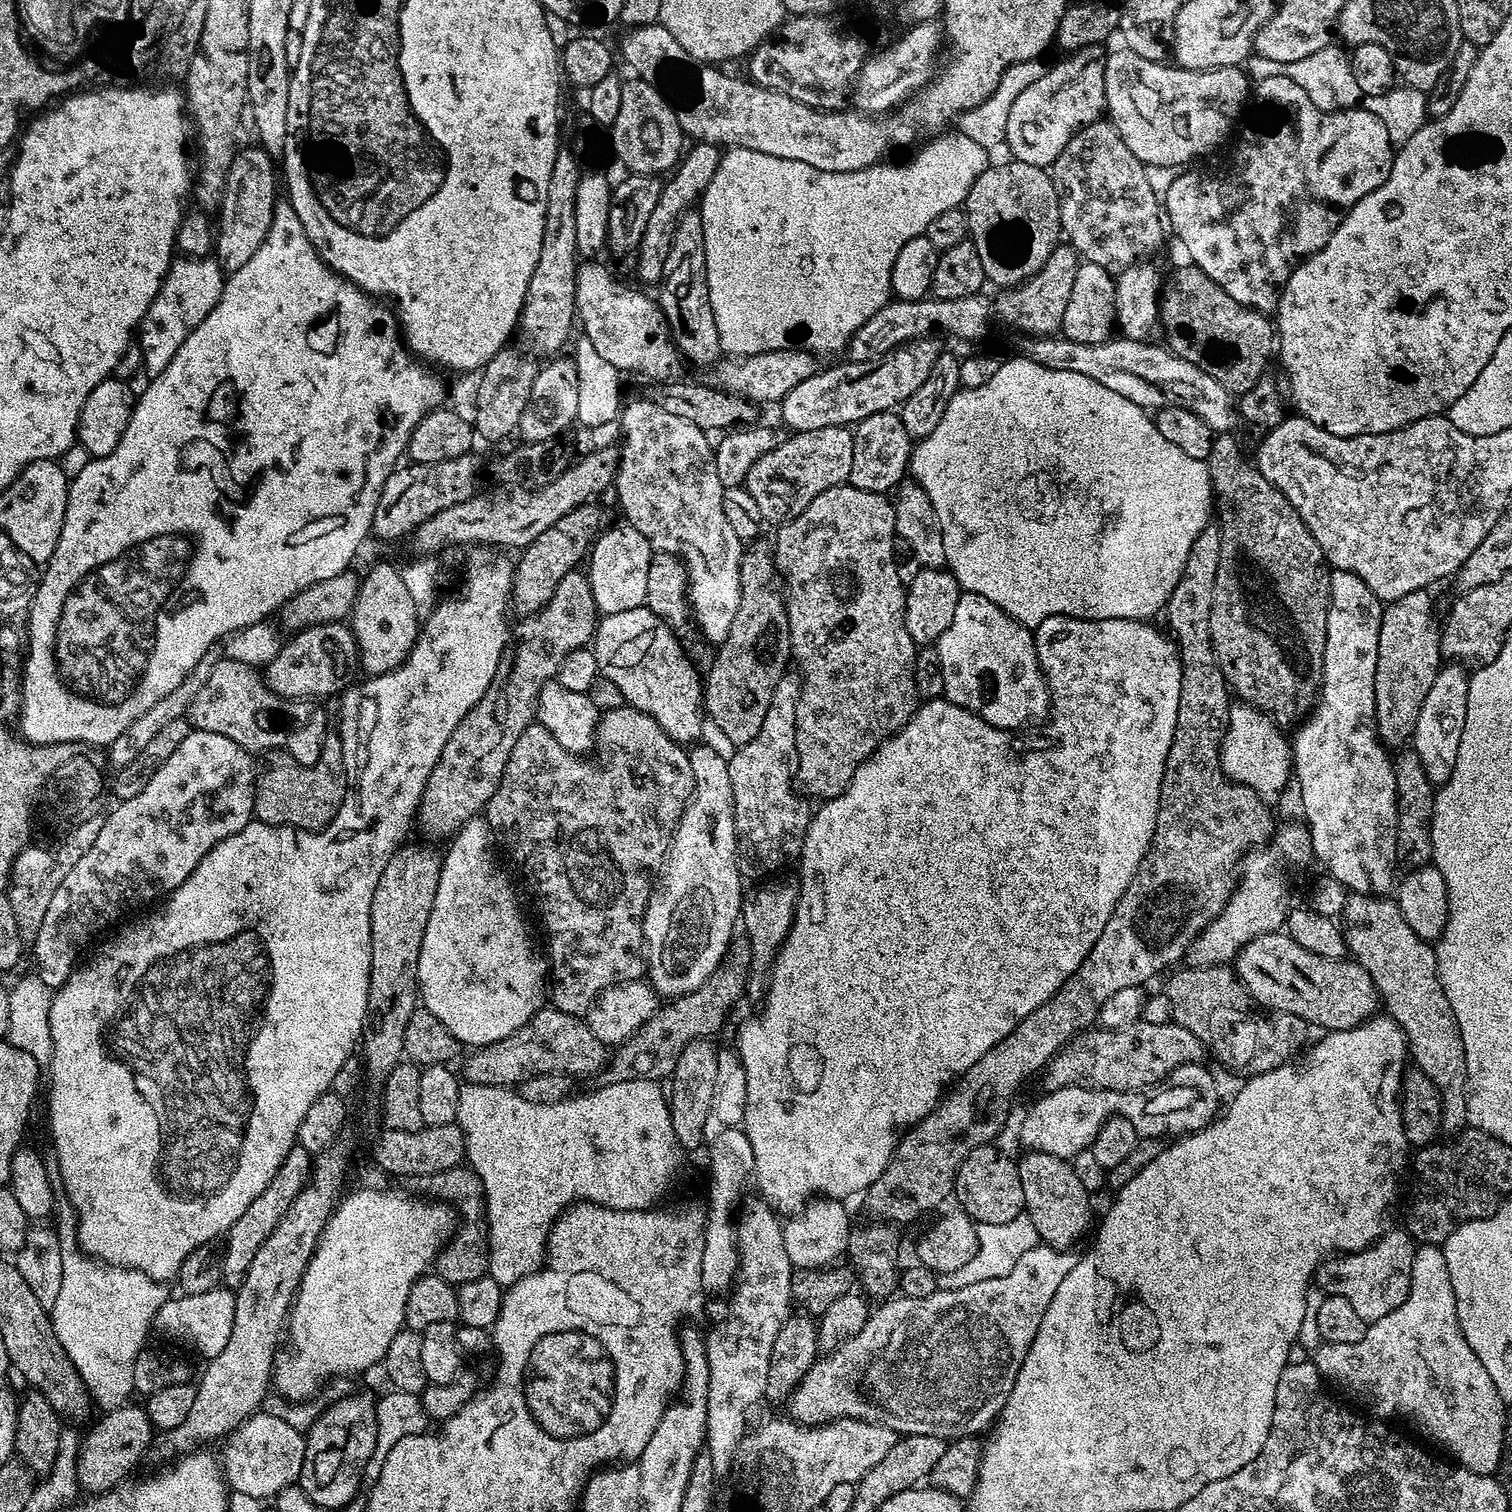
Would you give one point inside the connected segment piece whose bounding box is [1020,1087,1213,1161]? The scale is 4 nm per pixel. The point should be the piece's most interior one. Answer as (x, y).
(1065, 1121)

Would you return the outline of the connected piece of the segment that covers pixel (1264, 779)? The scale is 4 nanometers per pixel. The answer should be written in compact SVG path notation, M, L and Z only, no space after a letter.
M1236 702L1229 707L1228 725L1224 727L1224 739L1220 742L1220 768L1233 784L1241 784L1254 790L1265 802L1273 802L1294 776L1292 767L1292 746L1289 737L1283 736L1281 725L1277 724L1271 716L1254 708L1250 704Z

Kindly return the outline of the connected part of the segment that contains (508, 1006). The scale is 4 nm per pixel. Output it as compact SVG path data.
M484 818L468 820L455 836L451 837L448 853L443 853L440 862L440 877L438 878L438 894L434 894L434 910L430 910L430 922L426 922L426 934L422 938L422 954L418 958L418 996L421 1001L428 1007L430 1014L434 1014L434 1018L438 1018L438 1022L442 1022L442 1026L446 1026L446 1030L460 1041L461 1045L483 1046L485 1044L493 1044L502 1038L506 1038L510 1034L514 1034L514 1030L518 1030L518 1026L526 1023L534 1013L540 1011L546 1004L546 984L540 981L540 971L545 971L546 960L543 955L536 953L536 948L532 945L532 936L528 933L528 924L520 917L520 900L516 897L516 892L512 889L512 884L508 881L508 876L502 869L496 865L496 856L492 853L492 844L494 848L494 840L489 835L490 829L488 821Z

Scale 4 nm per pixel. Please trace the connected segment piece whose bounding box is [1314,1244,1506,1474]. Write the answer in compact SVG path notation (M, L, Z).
M1421 1244L1414 1254L1414 1266L1410 1272L1410 1290L1406 1294L1406 1302L1398 1306L1398 1310L1390 1310L1386 1318L1378 1318L1371 1321L1366 1330L1366 1334L1358 1342L1353 1344L1326 1344L1322 1343L1314 1352L1314 1363L1319 1370L1321 1377L1325 1381L1337 1384L1340 1388L1345 1388L1352 1396L1357 1396L1364 1404L1369 1404L1373 1408L1375 1415L1380 1418L1389 1418L1397 1412L1400 1416L1405 1416L1408 1420L1413 1420L1426 1435L1432 1440L1437 1440L1446 1451L1449 1452L1451 1459L1461 1468L1469 1468L1472 1472L1482 1472L1492 1474L1500 1467L1502 1450L1504 1449L1504 1408L1506 1401L1500 1397L1494 1382L1490 1382L1490 1374L1486 1374L1486 1366L1478 1362L1478 1354L1470 1350L1470 1342L1462 1334L1462 1326L1458 1322L1458 1310L1456 1309L1456 1299L1454 1298L1454 1286L1450 1286L1450 1270L1446 1270L1446 1254L1443 1247L1434 1244Z

